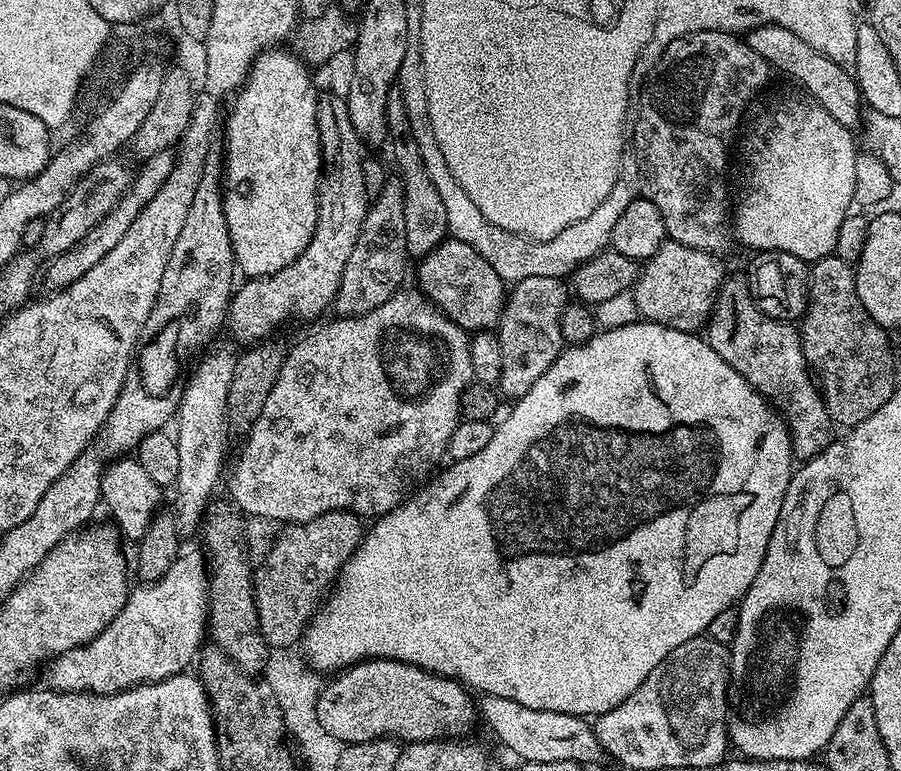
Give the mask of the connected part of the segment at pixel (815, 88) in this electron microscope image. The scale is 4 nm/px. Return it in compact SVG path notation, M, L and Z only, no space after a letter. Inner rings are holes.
M763 24L761 28L752 28L746 33L746 43L750 46L750 50L754 50L754 54L758 54L768 63L769 69L781 68L786 75L793 76L805 88L801 89L820 104L822 110L826 110L826 114L830 114L830 118L842 122L842 126L846 126L849 130L856 130L859 124L861 127L860 87L856 84L855 75L849 69L838 66L838 62L830 62L826 54L814 50L814 46L802 42L798 34L777 24Z

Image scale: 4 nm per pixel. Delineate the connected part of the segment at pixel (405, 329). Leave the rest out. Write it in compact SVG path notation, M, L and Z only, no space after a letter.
M407 290L398 291L386 302L382 302L382 306L378 306L374 310L370 310L361 316L332 318L329 324L322 325L317 332L312 332L309 336L302 337L293 348L289 347L287 349L284 357L284 365L278 374L278 382L274 382L274 390L270 390L270 398L266 398L266 406L262 406L262 414L252 423L251 429L246 436L248 441L245 442L244 449L241 450L240 457L237 458L236 465L232 468L232 481L228 484L229 490L232 491L232 497L230 497L231 503L235 505L245 517L251 518L251 516L261 516L264 520L284 520L283 523L285 525L305 524L327 512L355 512L356 515L361 518L367 518L367 516L379 518L384 516L390 510L400 507L413 492L417 491L417 489L437 471L438 465L436 465L436 463L442 458L445 459L450 436L454 434L456 425L459 424L462 419L460 415L460 399L464 391L468 389L468 385L473 383L473 380L471 368L471 339L469 333L459 328L449 316L445 316L431 300L419 290L413 290L413 292L407 292Z

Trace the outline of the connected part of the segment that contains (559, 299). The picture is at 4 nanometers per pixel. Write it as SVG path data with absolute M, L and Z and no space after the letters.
M559 276L522 278L511 285L498 325L502 350L502 372L498 383L501 397L525 396L530 386L534 386L534 382L538 382L538 378L542 378L542 374L546 374L546 370L550 370L552 363L560 357L566 347L560 319L569 303L569 285Z

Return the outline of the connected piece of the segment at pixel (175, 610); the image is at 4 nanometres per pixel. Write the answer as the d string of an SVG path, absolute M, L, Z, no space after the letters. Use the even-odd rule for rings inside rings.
M181 551L173 562L172 568L160 580L141 583L141 588L133 587L128 594L128 601L120 613L88 644L74 650L53 656L43 669L44 680L53 692L94 692L97 696L109 696L132 688L135 684L149 684L181 675L193 667L194 661L201 655L200 643L206 640L208 628L208 582L209 569L203 551Z

